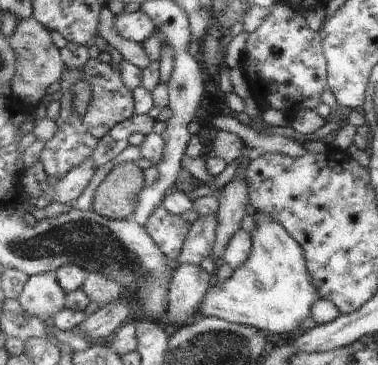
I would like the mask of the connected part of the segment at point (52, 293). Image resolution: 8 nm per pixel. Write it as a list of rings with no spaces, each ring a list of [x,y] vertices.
[[[51,270],[30,276],[18,300],[29,315],[47,321],[65,310],[65,293],[57,279],[57,270]]]

